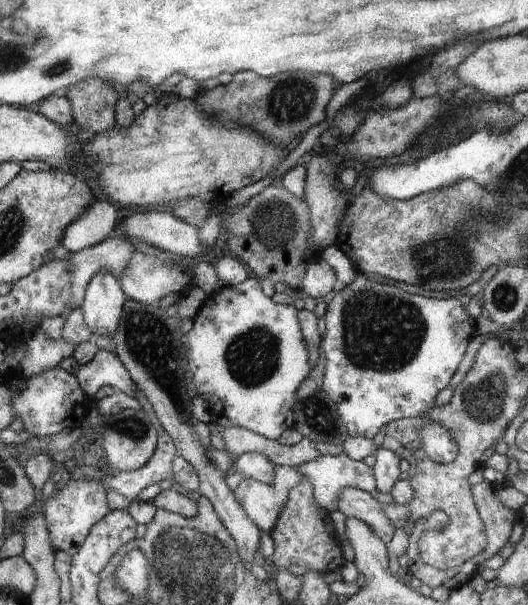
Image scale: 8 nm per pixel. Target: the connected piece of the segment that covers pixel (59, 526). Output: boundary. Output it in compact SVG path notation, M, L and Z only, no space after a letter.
M79 473L73 476L69 484L57 495L46 497L42 510L46 516L46 526L53 549L55 552L65 551L71 556L79 551L93 525L110 512L102 482L88 481Z

